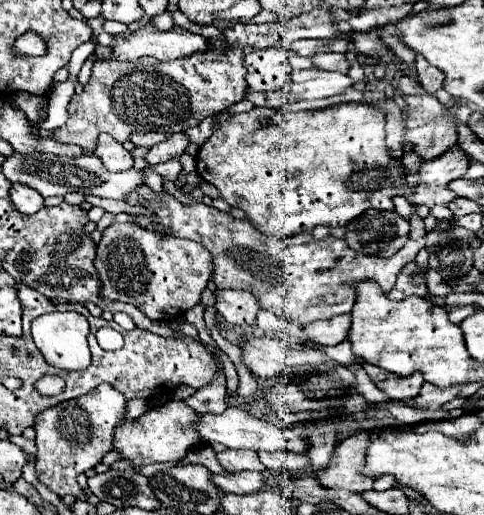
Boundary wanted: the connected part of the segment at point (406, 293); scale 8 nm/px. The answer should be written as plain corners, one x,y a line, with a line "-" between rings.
410,261
400,271
400,277
396,279
396,285
388,293
388,297
394,299
394,301
400,301
400,299
410,297
410,295
426,297
426,293
428,293
428,289
426,289
426,273
424,273
422,267
418,267
416,261

